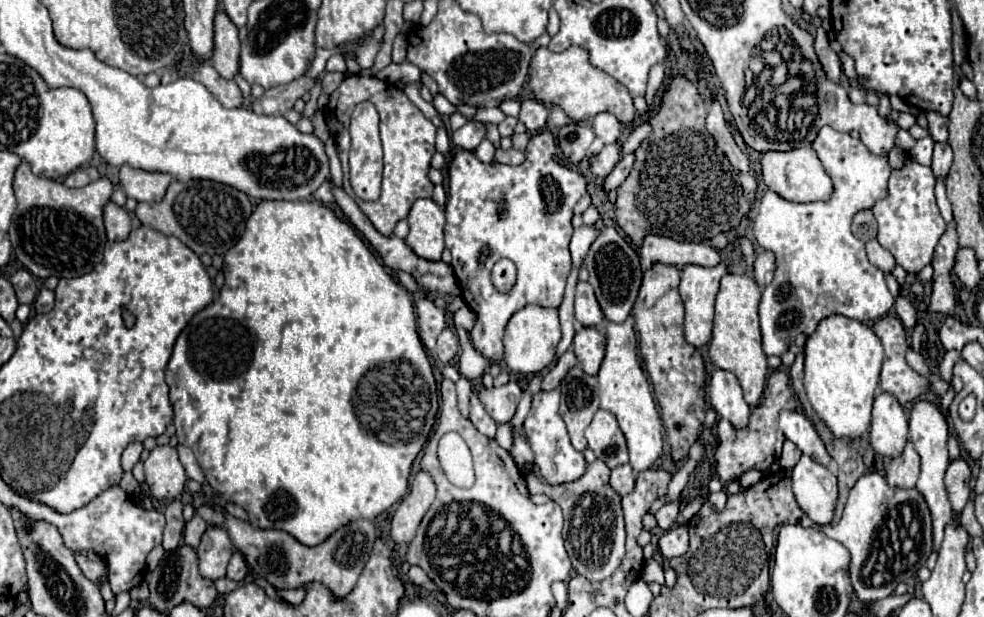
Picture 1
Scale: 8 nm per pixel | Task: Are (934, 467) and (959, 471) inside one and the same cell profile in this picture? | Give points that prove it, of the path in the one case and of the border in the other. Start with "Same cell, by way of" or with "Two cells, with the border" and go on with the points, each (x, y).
Two cells, with the border (950, 462), (944, 476), (944, 484), (947, 488), (951, 507), (954, 514), (958, 517)

